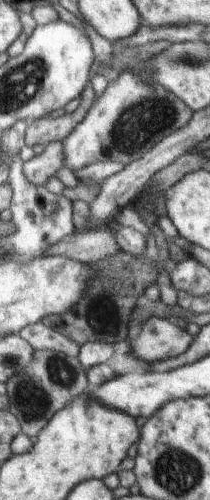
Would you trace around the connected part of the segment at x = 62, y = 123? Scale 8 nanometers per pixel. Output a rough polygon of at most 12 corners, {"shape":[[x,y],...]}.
{"shape":[[86,87],[78,108],[38,118],[25,130],[25,145],[62,142],[86,117],[97,95]]}

